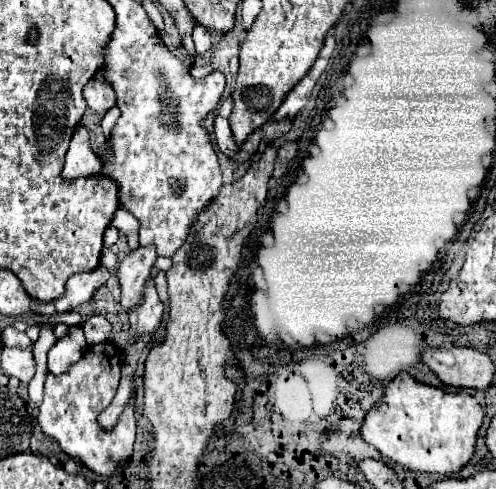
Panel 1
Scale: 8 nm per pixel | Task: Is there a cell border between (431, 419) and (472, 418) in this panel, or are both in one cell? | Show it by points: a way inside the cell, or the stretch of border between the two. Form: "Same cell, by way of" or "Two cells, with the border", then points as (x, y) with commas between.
Same cell, by way of (452, 413)

